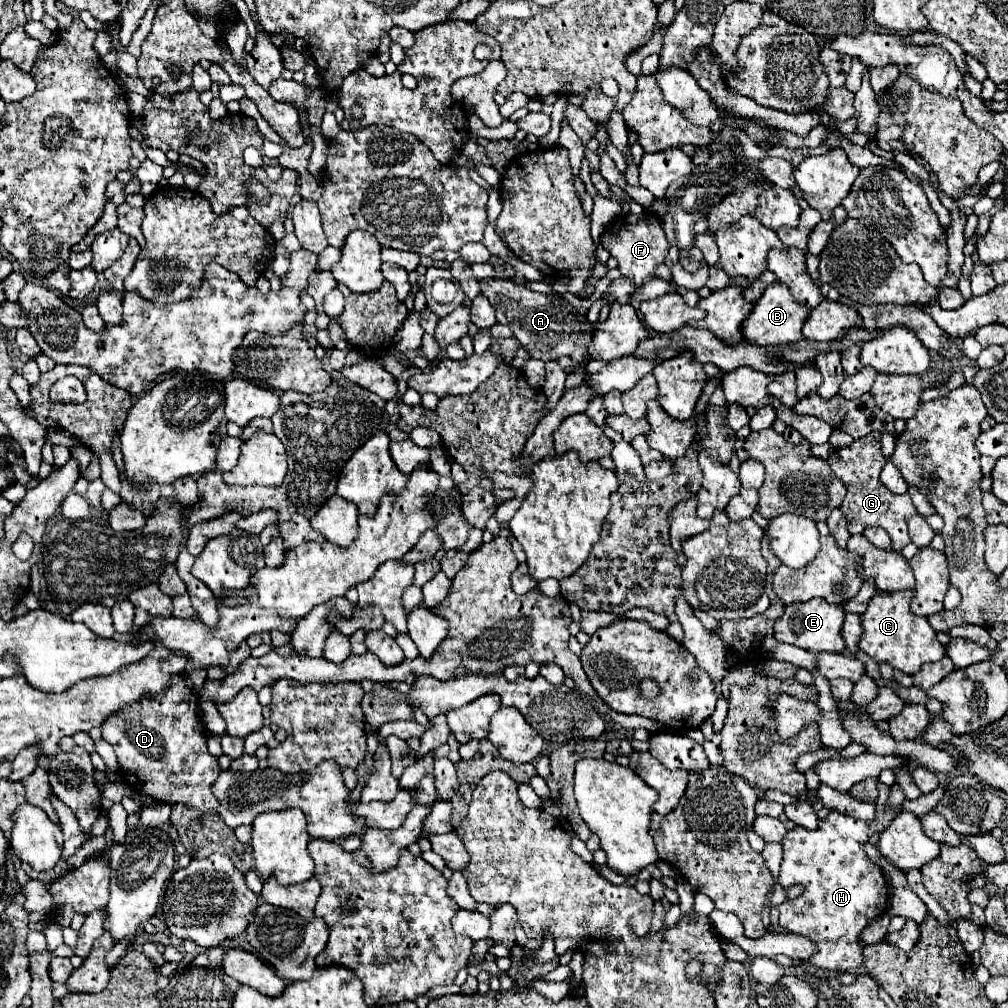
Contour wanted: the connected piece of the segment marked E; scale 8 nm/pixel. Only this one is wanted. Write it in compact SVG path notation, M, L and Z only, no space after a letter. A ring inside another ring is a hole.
M812 598L808 602L796 602L788 604L784 614L774 624L774 638L784 644L792 644L810 652L842 652L844 650L844 638L840 634L844 622L844 612L840 610L840 604L828 604L820 602L818 598Z

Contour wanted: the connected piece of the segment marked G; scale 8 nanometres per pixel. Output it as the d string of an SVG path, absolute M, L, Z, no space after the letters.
M872 432L860 440L854 440L850 446L834 450L828 458L828 464L838 480L844 482L846 486L846 496L840 506L844 518L848 520L848 532L850 534L862 534L870 526L884 528L890 538L894 550L904 548L910 542L908 536L908 518L916 514L916 508L910 500L910 494L892 494L880 480L880 472L886 464L886 458L880 452L880 432Z

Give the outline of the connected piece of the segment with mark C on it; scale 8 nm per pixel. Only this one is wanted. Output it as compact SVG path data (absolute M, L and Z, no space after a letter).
M912 590L902 592L876 592L868 604L868 610L860 616L862 620L862 636L858 648L866 652L878 664L890 664L894 670L902 670L904 674L914 676L924 662L938 662L946 648L938 642L936 632L928 624L926 618L920 618L910 612Z

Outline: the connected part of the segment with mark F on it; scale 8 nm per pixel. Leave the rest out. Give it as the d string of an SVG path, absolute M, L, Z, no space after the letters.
M644 210L642 214L620 214L604 232L602 232L602 246L618 260L618 270L622 276L630 278L636 288L640 288L646 280L652 278L652 272L658 264L664 262L668 254L668 240L662 230L660 218Z

